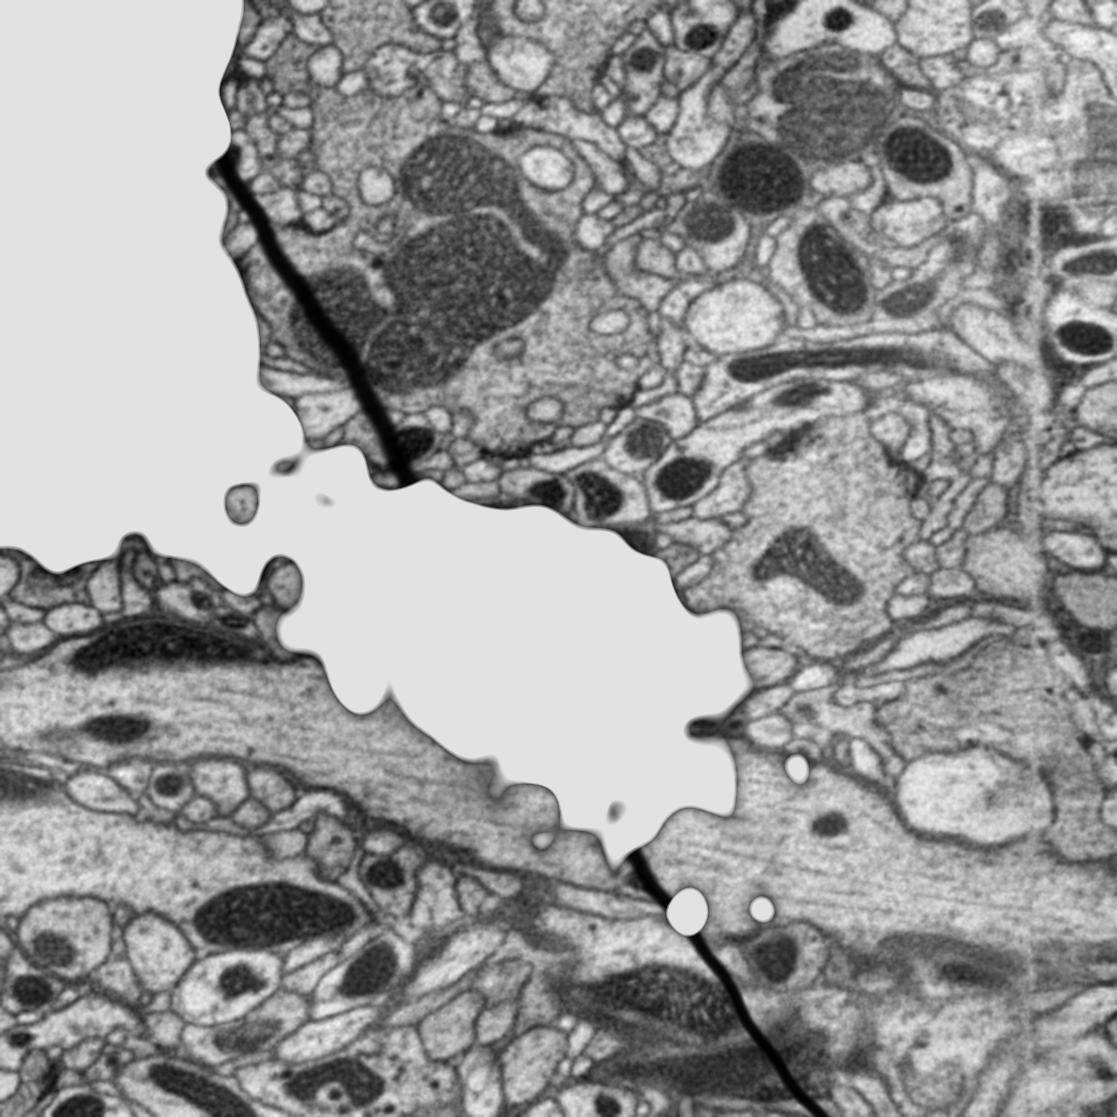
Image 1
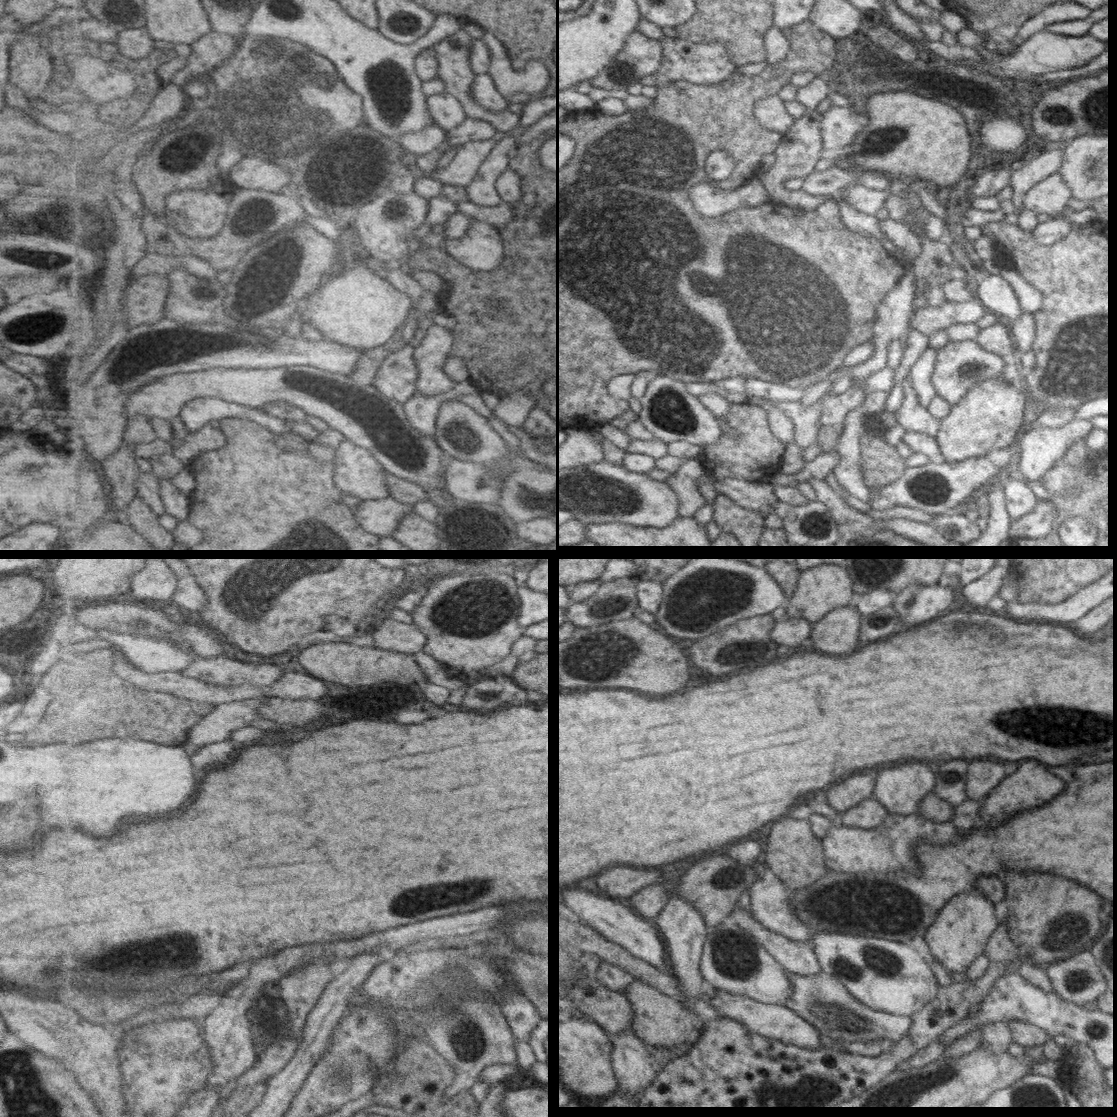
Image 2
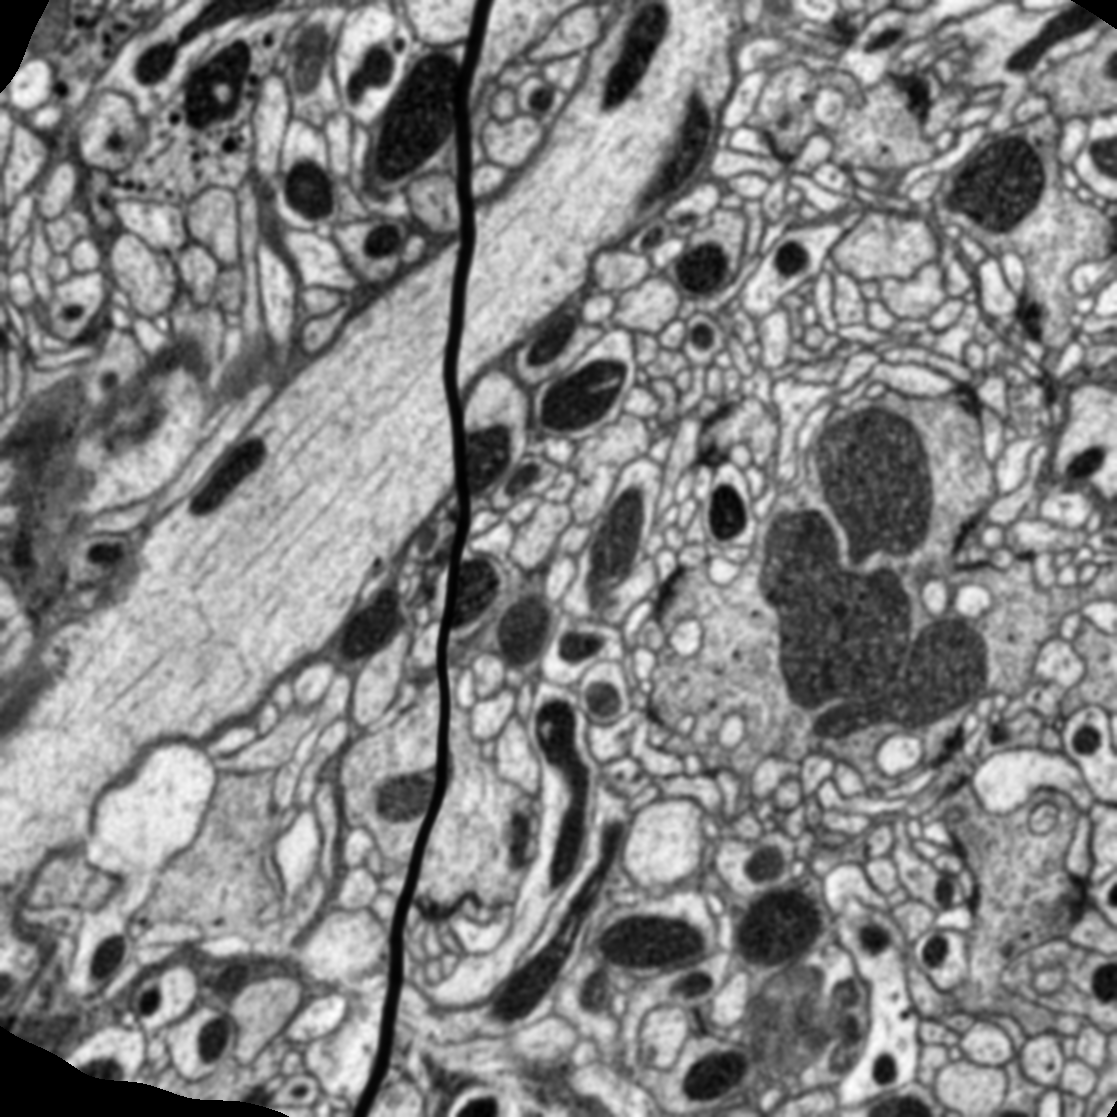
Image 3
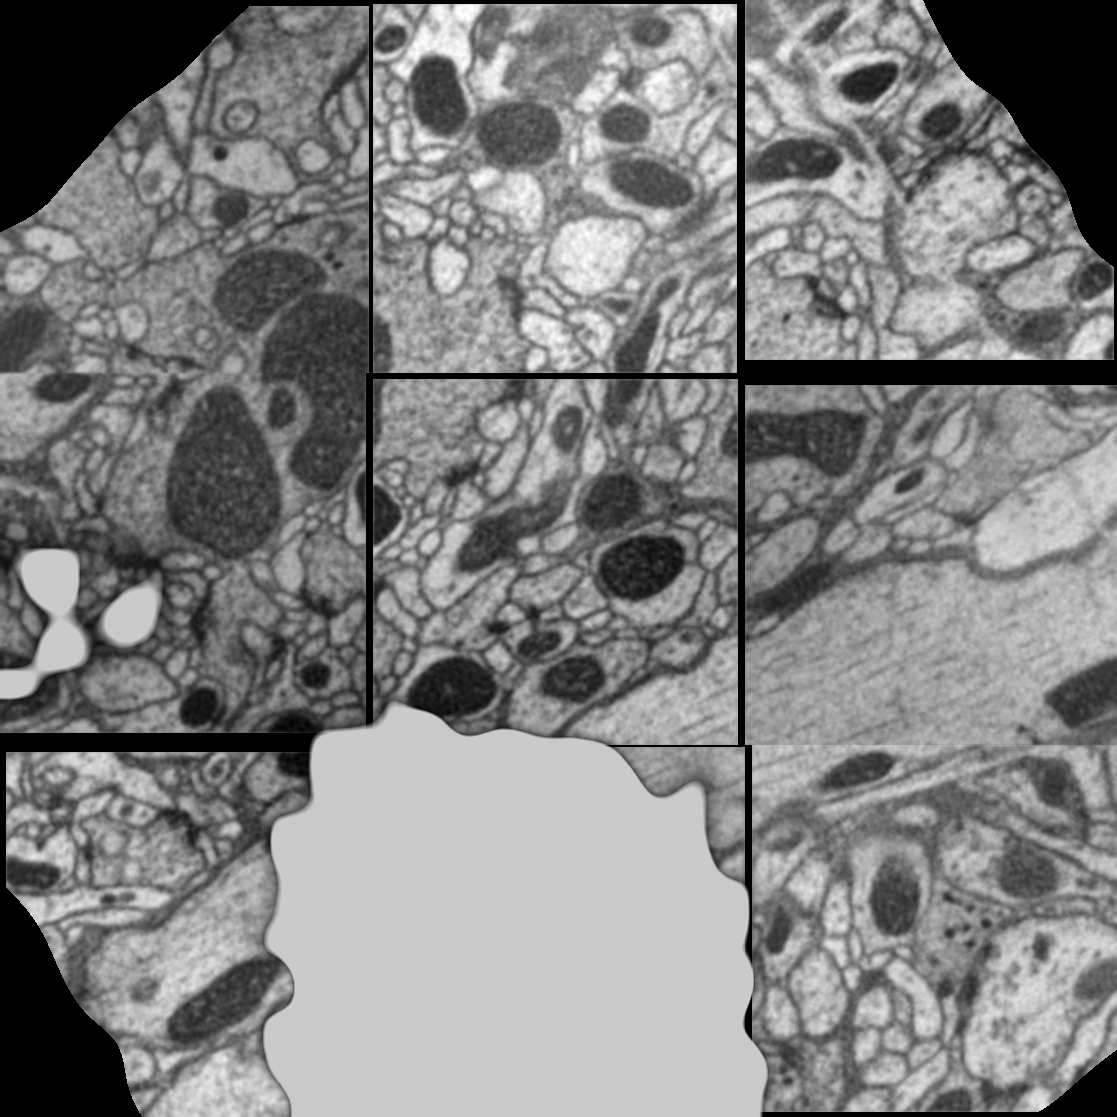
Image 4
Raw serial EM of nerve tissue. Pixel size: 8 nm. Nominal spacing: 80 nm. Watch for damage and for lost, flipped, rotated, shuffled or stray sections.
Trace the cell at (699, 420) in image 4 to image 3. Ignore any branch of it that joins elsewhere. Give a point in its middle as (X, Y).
(488, 716)

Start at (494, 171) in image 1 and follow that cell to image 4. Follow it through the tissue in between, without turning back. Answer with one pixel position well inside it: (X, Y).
(356, 361)

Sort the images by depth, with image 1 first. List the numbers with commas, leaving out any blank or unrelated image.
1, 3, 2, 4

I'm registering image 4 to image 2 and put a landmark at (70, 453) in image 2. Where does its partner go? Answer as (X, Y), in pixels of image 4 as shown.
(909, 201)

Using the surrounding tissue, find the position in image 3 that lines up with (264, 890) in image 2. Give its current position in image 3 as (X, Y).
(136, 637)

